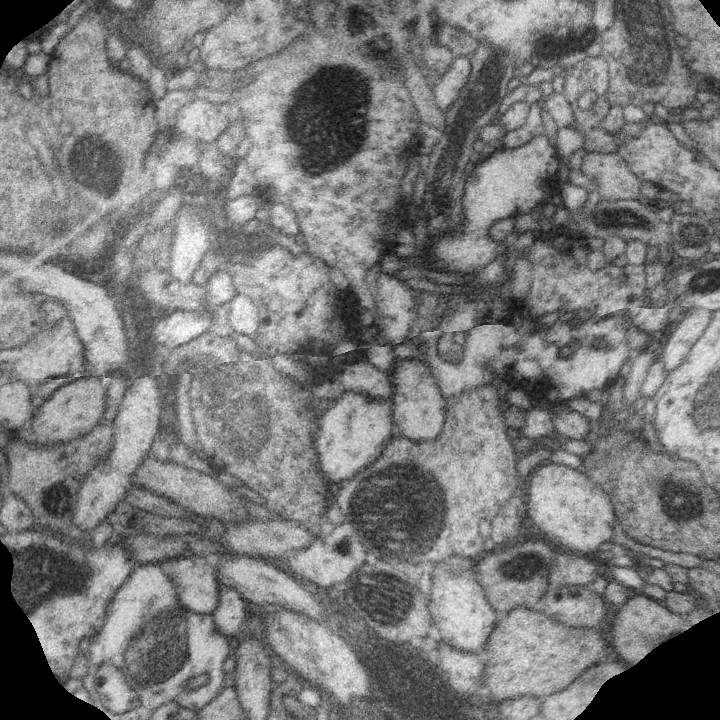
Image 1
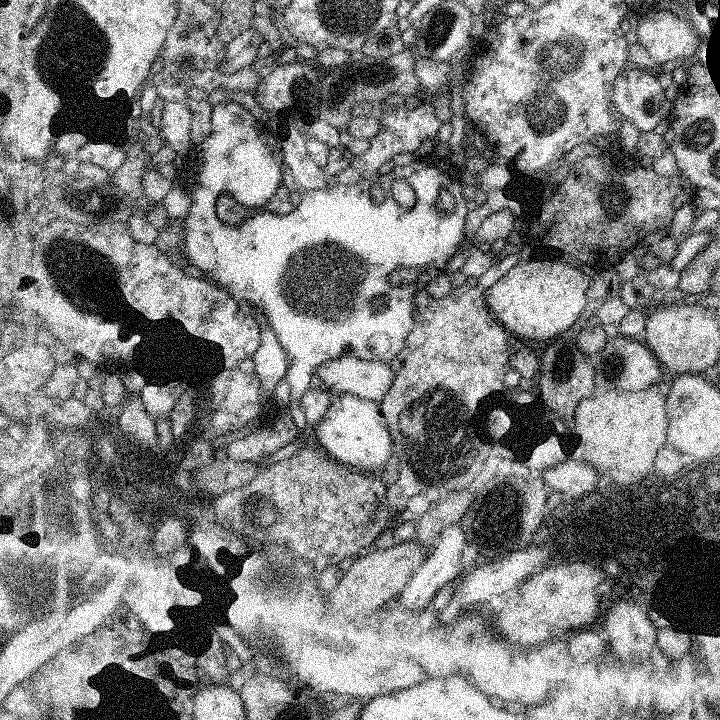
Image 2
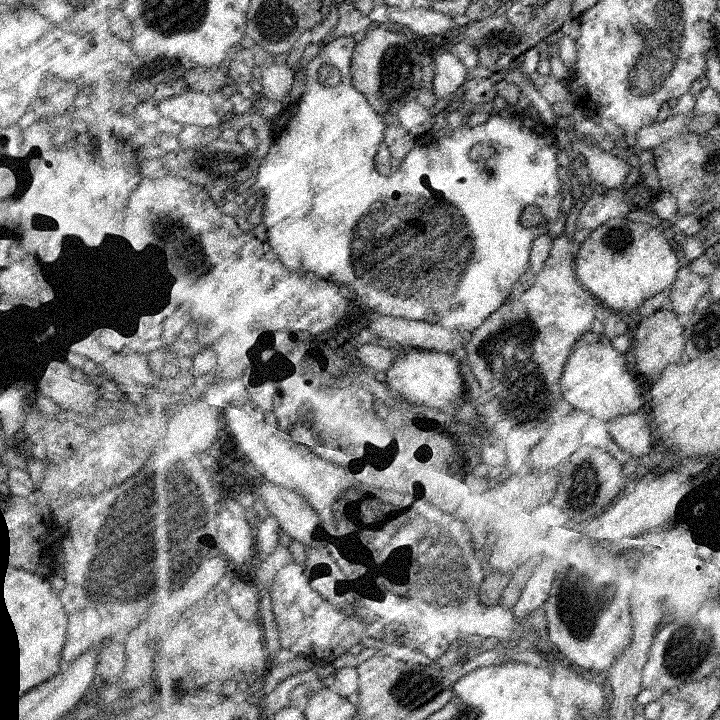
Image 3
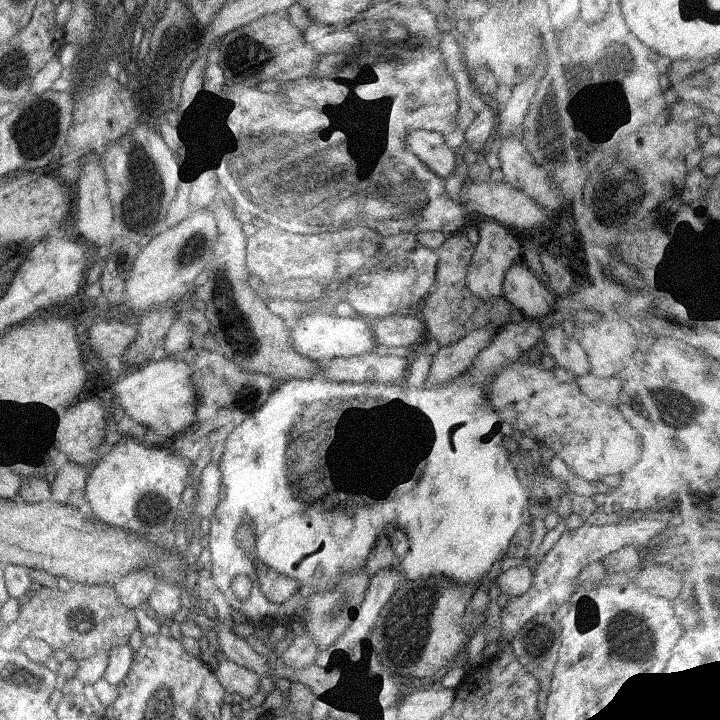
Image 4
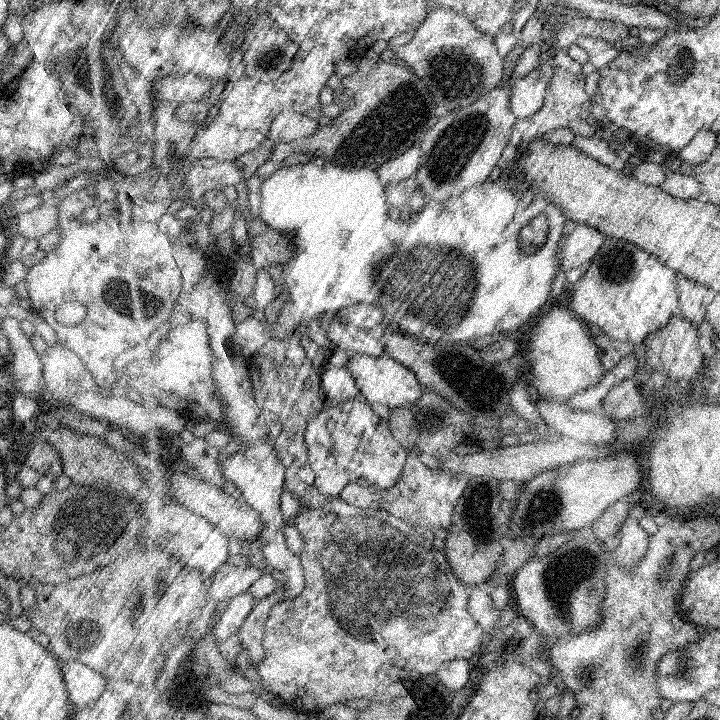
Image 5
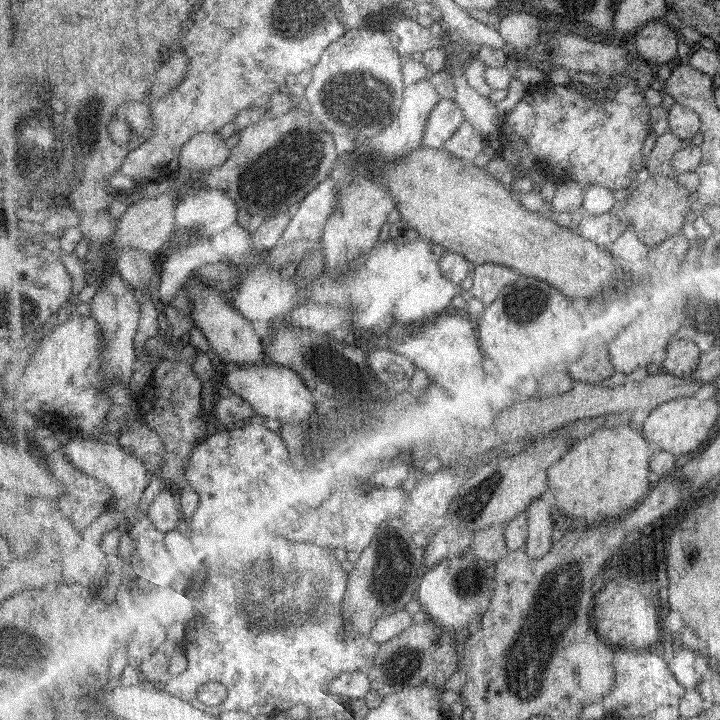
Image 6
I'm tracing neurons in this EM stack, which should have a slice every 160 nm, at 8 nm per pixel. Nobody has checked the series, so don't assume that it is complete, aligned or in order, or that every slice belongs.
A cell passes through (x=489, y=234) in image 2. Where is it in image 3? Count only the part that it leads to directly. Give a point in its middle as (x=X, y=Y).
(x=606, y=169)

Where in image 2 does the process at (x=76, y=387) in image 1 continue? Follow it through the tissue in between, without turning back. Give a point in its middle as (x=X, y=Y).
(x=220, y=716)

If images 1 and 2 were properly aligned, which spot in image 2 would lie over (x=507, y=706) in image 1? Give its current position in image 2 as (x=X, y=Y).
(x=648, y=467)

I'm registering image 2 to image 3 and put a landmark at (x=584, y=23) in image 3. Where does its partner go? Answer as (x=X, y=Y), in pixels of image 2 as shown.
(x=496, y=60)

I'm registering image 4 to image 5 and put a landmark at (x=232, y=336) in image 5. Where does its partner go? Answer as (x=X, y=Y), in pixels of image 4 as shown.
(x=525, y=353)

